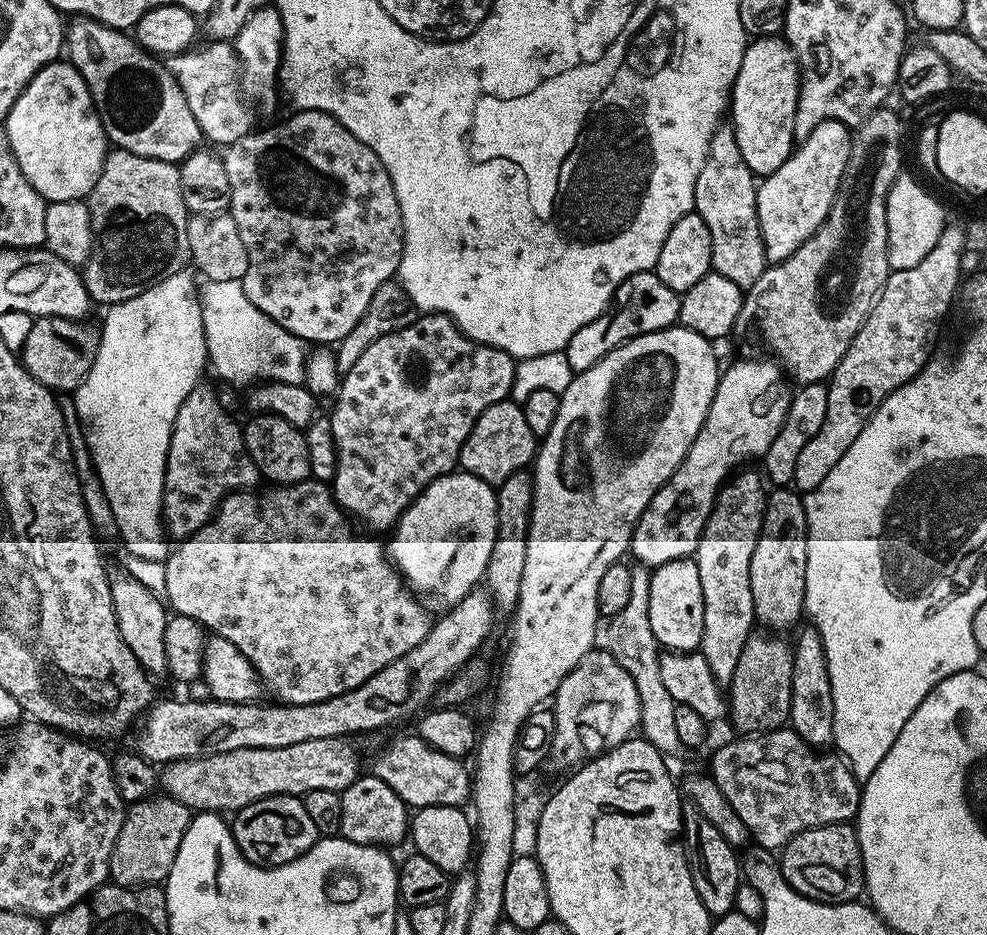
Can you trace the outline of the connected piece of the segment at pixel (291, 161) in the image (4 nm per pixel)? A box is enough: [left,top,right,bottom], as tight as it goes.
[222,110,404,346]

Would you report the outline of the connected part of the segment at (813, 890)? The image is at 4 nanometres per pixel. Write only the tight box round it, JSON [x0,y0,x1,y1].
[778,823,865,904]

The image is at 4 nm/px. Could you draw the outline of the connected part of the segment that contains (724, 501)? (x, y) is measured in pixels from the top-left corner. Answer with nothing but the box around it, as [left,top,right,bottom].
[694,471,769,686]

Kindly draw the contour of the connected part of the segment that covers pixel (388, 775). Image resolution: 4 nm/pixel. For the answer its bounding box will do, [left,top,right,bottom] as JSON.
[370,734,473,810]

